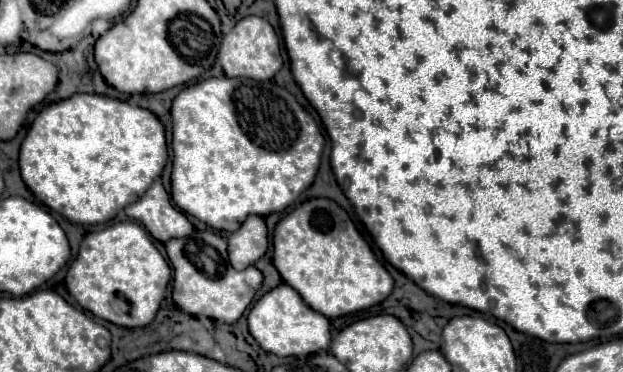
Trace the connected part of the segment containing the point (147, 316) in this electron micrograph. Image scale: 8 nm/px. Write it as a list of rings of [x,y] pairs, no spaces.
[[[118,222],[90,232],[82,240],[78,258],[68,268],[66,288],[70,296],[94,316],[124,328],[136,328],[154,320],[170,276],[172,270],[152,244],[148,232],[138,222]]]

